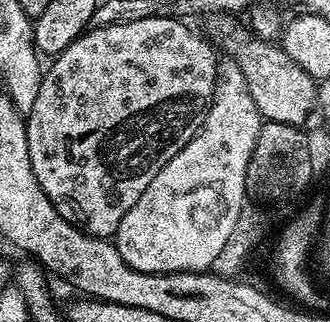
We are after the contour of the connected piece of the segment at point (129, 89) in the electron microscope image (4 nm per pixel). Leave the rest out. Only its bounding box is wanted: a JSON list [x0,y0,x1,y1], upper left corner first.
[26,18,218,240]

